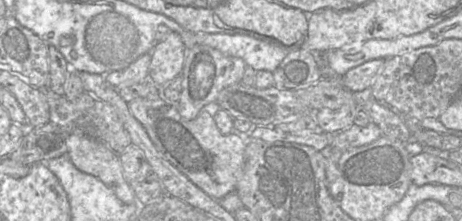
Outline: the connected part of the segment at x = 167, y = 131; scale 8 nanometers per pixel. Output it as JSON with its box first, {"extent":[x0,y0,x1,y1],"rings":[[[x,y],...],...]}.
{"extent":[128,87,246,200],"rings":[[[159,87],[159,94],[136,98],[128,103],[128,108],[144,127],[157,151],[207,195],[220,200],[227,194],[235,192],[244,164],[246,141],[234,132],[222,134],[215,123],[213,108],[203,108],[196,118],[186,120],[179,114],[176,103],[164,99],[161,87]]]}

